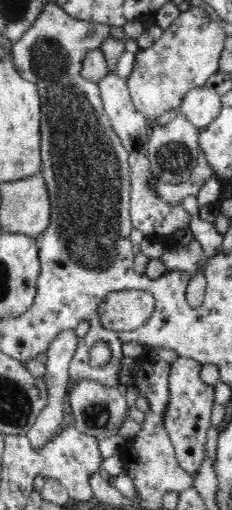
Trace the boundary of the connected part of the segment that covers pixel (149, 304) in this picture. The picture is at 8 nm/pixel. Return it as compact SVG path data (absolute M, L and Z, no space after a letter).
M123 289L105 296L99 304L101 327L107 331L138 330L155 311L155 297L146 290Z

